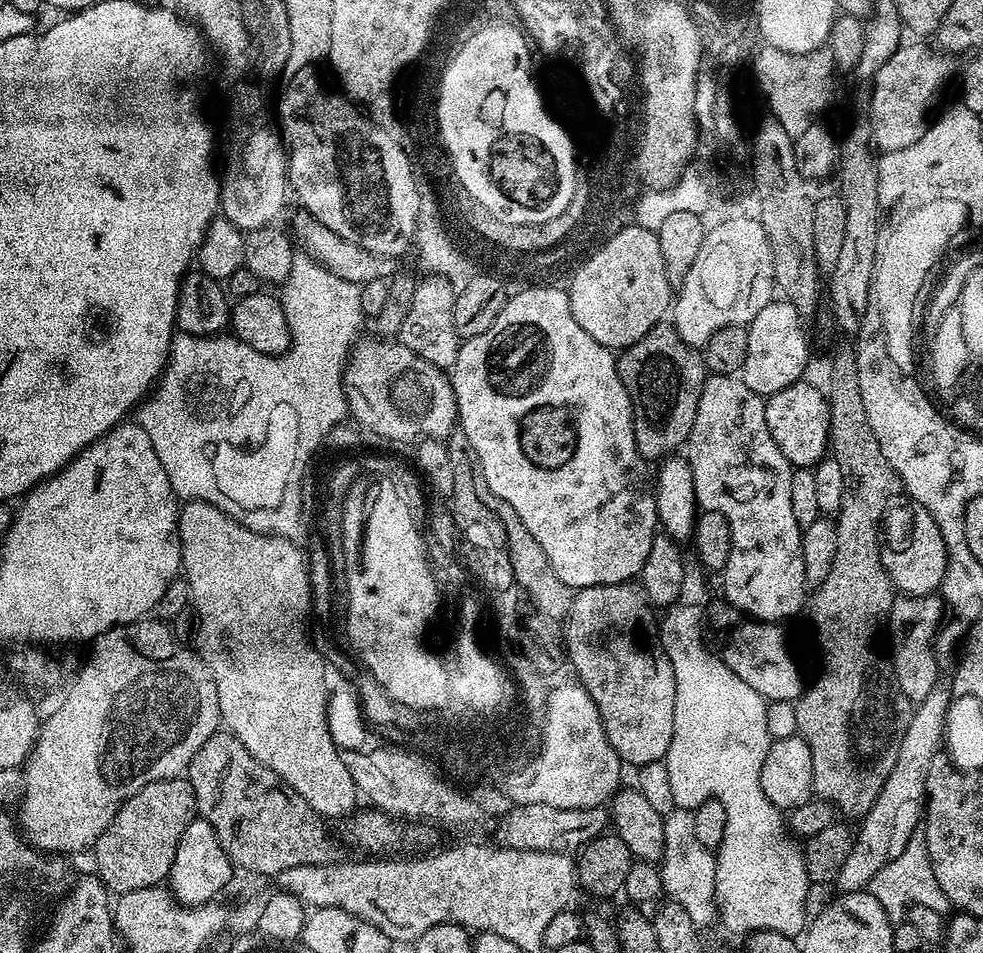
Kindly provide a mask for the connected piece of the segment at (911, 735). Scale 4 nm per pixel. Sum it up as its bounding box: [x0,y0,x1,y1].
[834,686,952,893]

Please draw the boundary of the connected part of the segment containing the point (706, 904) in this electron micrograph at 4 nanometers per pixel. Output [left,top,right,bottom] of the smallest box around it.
[660,806,717,928]

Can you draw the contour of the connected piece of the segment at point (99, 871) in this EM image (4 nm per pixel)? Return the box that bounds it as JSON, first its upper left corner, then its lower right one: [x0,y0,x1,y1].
[95,779,197,894]

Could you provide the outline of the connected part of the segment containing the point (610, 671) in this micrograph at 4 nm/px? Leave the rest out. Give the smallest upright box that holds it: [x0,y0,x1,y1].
[566,635,676,766]

